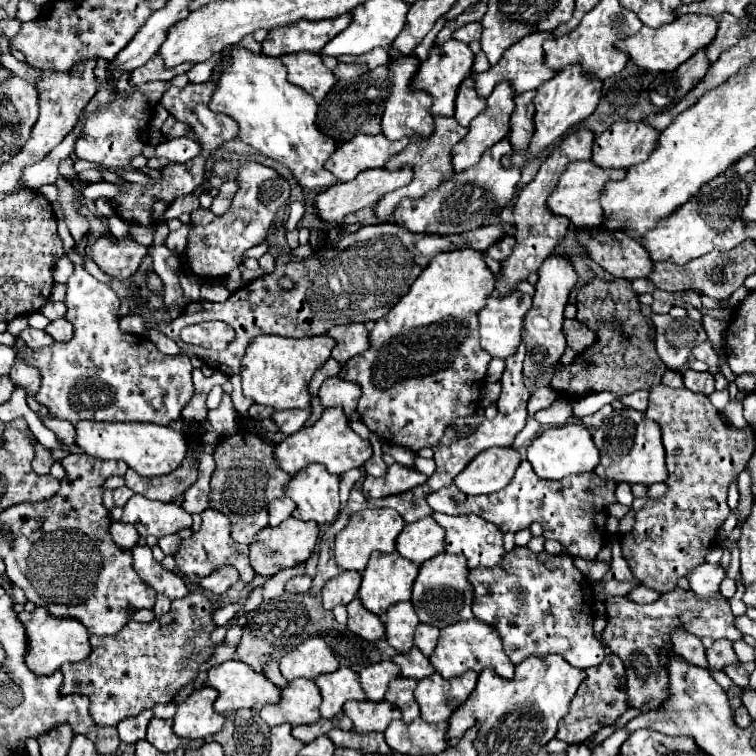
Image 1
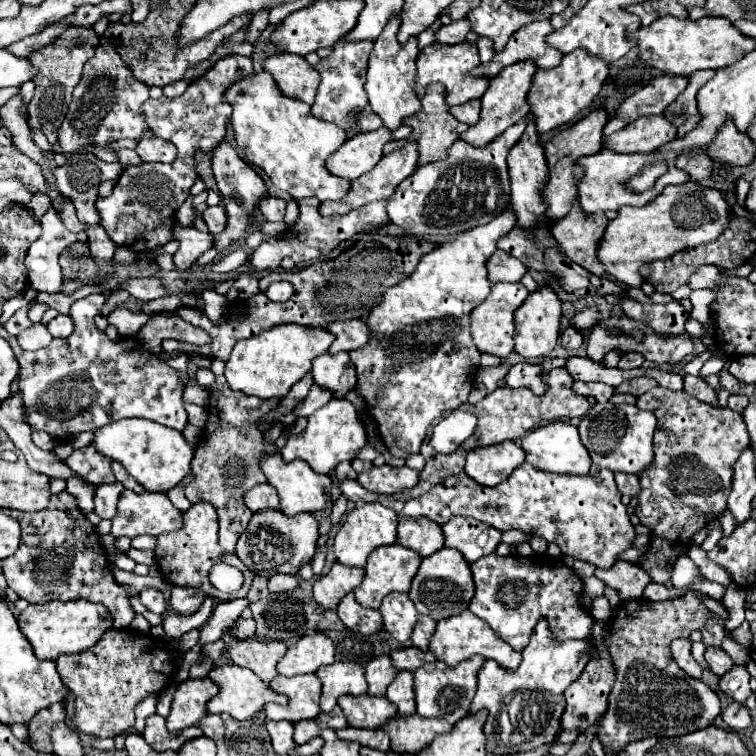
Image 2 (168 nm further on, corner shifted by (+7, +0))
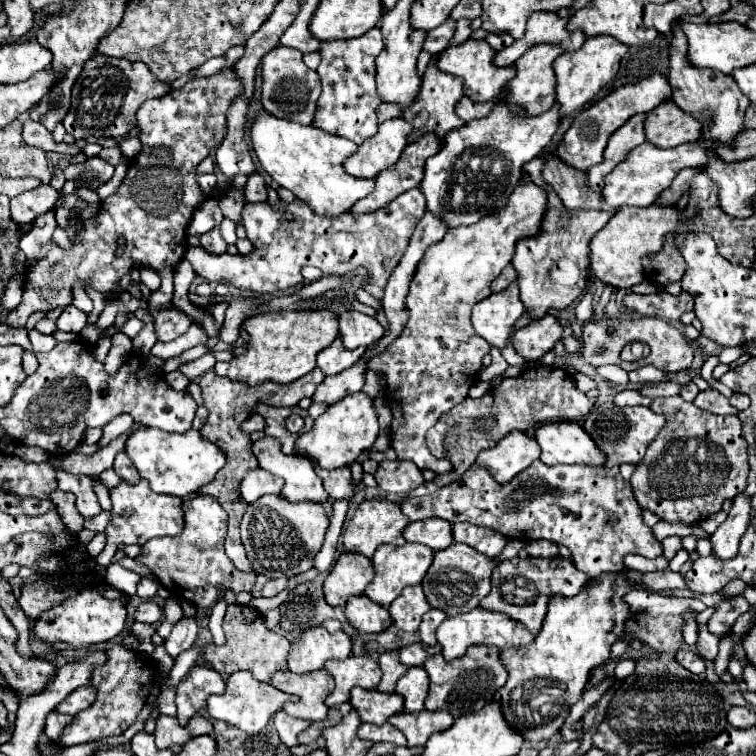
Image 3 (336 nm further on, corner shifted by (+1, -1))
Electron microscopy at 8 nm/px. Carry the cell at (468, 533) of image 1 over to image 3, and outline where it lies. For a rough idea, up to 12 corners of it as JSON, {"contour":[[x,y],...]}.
{"contour":[[453,524],[455,542],[489,558],[507,544],[503,534],[483,526]]}

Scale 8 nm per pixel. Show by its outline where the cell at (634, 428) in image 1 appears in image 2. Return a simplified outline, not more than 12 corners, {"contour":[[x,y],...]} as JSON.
{"contour":[[595,403],[579,435],[591,475],[641,473],[657,419],[635,405]]}

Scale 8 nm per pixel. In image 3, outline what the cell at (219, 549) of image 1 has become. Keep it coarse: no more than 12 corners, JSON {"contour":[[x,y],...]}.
{"contour":[[209,494],[183,502],[183,532],[135,560],[175,598],[211,608],[251,592],[223,550],[227,512]]}

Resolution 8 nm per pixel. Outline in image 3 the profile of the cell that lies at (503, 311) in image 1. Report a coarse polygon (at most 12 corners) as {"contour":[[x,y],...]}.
{"contour":[[517,282],[473,306],[475,334],[505,348],[523,314]]}

